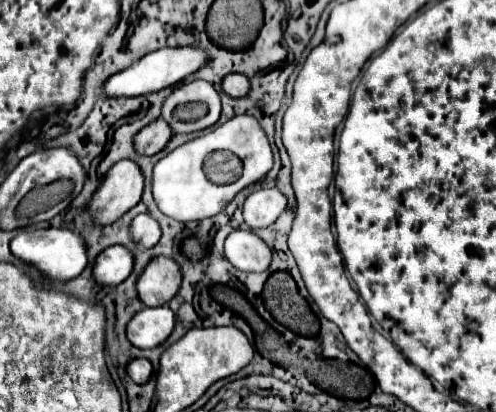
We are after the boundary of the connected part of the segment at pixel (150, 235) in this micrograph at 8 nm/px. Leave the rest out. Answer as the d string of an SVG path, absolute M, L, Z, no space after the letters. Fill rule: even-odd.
M141 213L131 223L131 235L133 235L133 239L139 245L153 247L159 241L159 237L161 237L161 227L159 227L159 223L151 215Z

